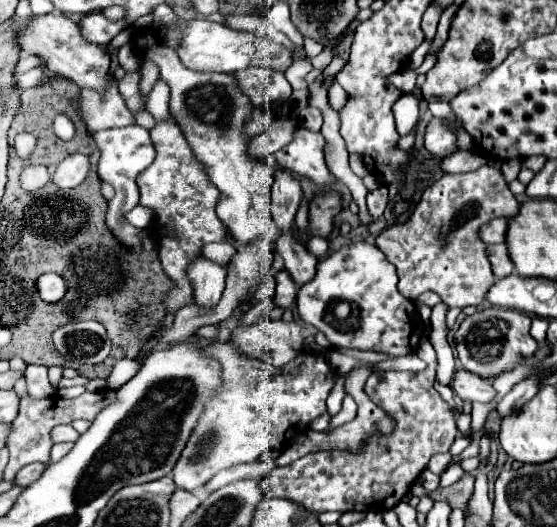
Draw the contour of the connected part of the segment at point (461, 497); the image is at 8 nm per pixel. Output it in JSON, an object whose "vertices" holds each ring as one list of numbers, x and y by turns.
{"vertices":[[464,473,464,477,458,483,454,483,452,487,446,487,446,489,436,489,436,491,430,493,430,497,436,499,436,501,444,499,452,507,460,507,462,511,466,511,466,501,470,499,472,489,474,489,474,475]]}

